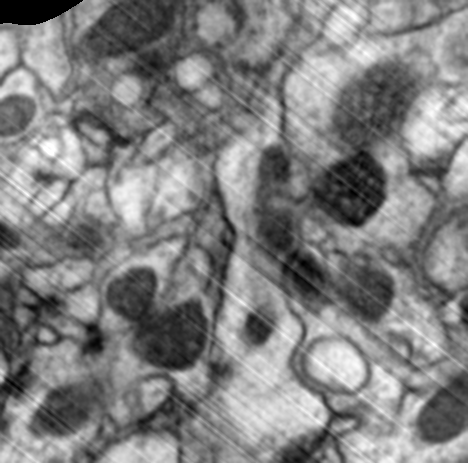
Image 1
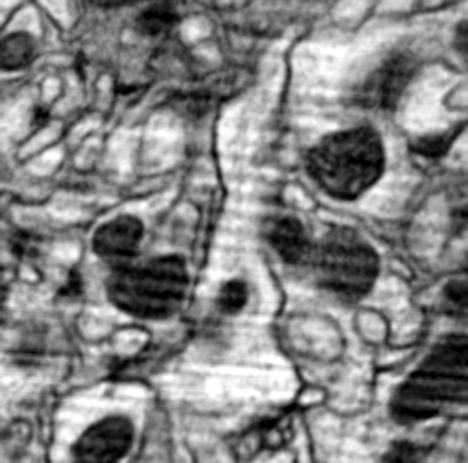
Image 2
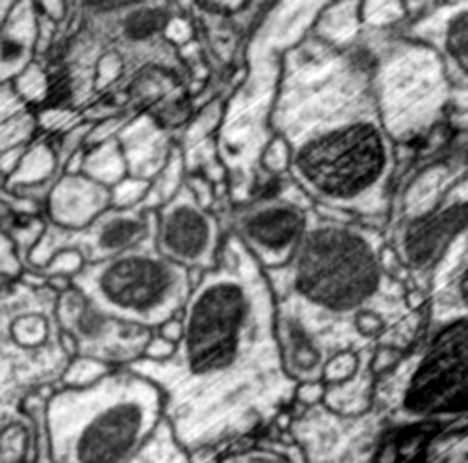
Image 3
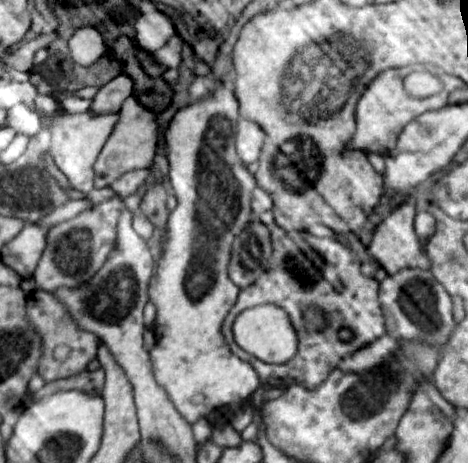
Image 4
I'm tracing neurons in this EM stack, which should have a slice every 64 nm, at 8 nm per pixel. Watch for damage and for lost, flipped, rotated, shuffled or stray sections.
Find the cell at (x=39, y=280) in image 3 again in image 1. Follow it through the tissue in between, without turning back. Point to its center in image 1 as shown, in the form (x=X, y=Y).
(x=45, y=335)

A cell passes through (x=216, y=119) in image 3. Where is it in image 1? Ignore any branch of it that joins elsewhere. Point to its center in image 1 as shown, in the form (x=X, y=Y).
(x=212, y=230)

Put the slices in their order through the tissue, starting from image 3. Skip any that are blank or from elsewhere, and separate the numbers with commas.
3, 2, 1, 4

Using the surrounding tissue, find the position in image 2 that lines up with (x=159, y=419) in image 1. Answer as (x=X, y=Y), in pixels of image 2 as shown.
(x=130, y=369)

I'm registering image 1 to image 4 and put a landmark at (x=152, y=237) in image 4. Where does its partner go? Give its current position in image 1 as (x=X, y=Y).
(x=214, y=276)

